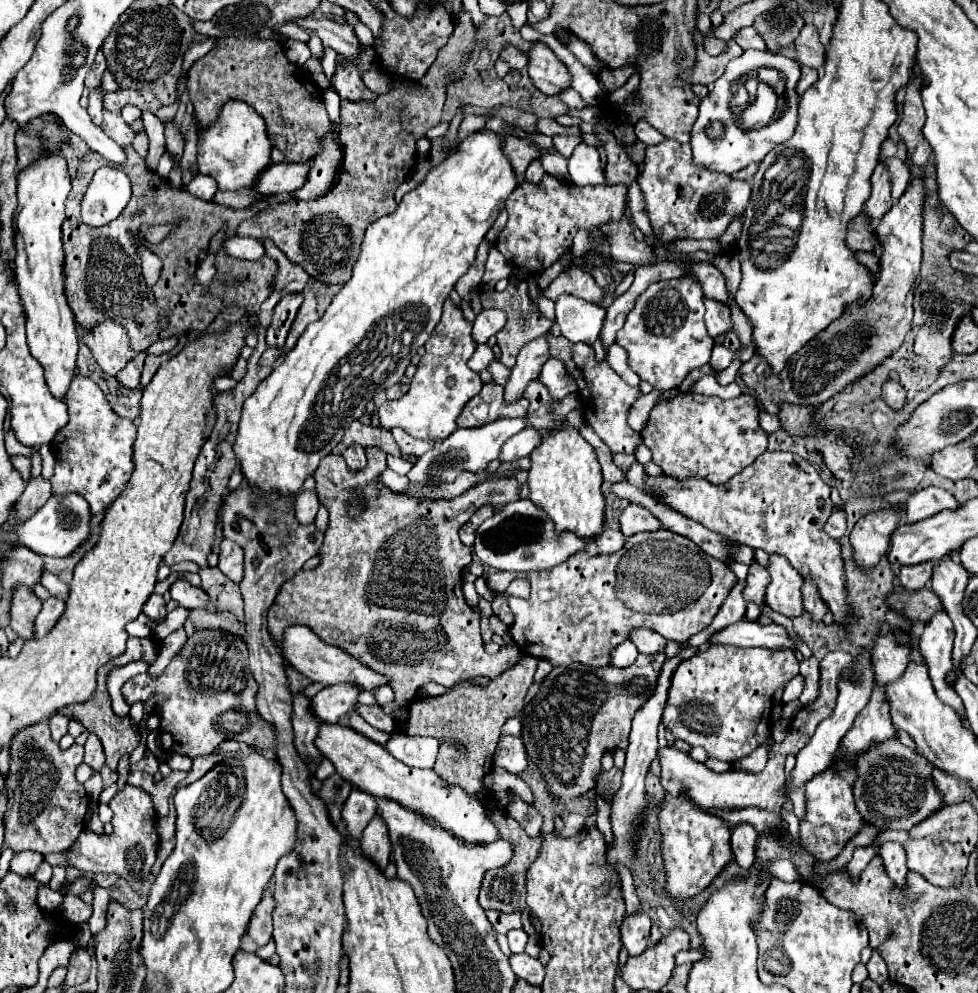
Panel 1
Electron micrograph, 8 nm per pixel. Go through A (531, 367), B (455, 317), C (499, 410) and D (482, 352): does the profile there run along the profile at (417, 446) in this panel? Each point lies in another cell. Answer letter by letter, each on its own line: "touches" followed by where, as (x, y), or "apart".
A: apart
B: touches (411, 435)
C: apart
D: apart

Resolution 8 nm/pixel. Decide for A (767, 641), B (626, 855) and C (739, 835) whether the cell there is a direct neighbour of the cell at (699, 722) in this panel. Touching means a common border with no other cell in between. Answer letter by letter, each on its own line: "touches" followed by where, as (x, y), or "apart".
A: touches (751, 646)
B: touches (670, 683)
C: apart

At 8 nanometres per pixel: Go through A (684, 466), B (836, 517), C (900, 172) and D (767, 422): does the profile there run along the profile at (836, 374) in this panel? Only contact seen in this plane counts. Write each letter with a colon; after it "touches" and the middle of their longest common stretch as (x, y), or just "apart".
A: touches (756, 400)
B: apart
C: touches (903, 192)
D: touches (768, 411)

